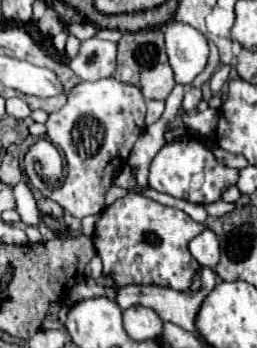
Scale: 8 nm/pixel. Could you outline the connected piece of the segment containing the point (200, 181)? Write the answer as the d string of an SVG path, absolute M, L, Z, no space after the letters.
M189 138L181 142L167 142L149 166L151 188L159 192L167 192L175 198L183 198L193 204L209 204L209 202L219 200L229 186L237 184L237 180L239 180L239 170L219 162L213 150L197 138Z

